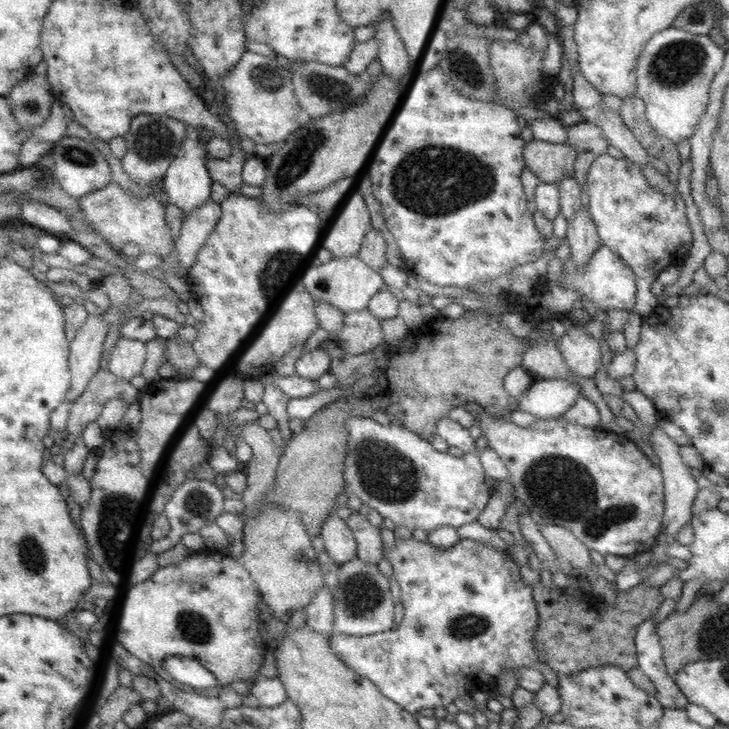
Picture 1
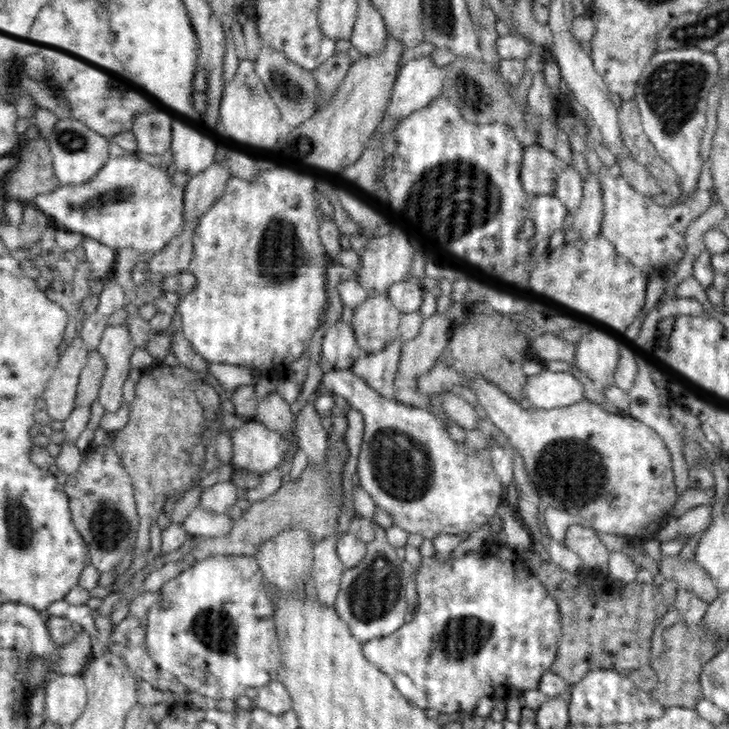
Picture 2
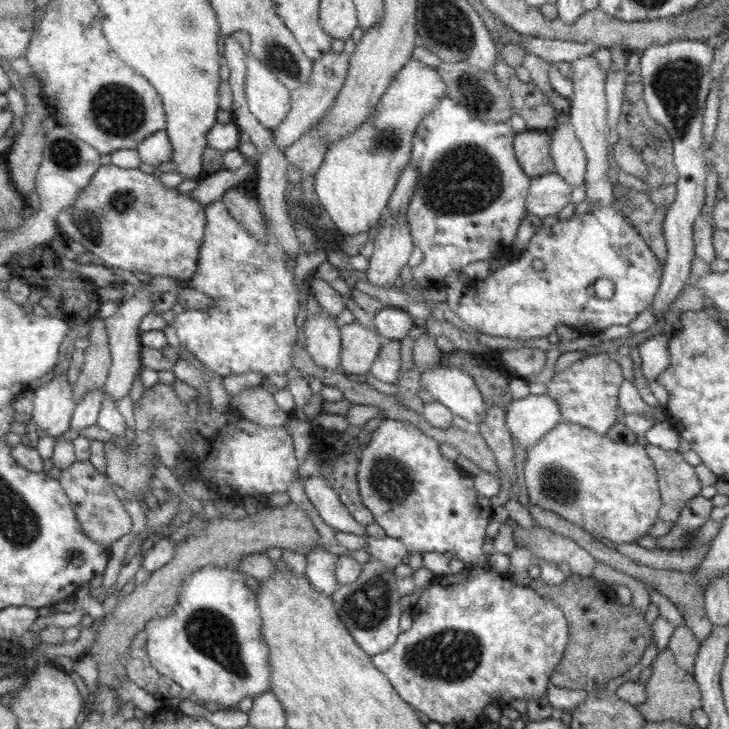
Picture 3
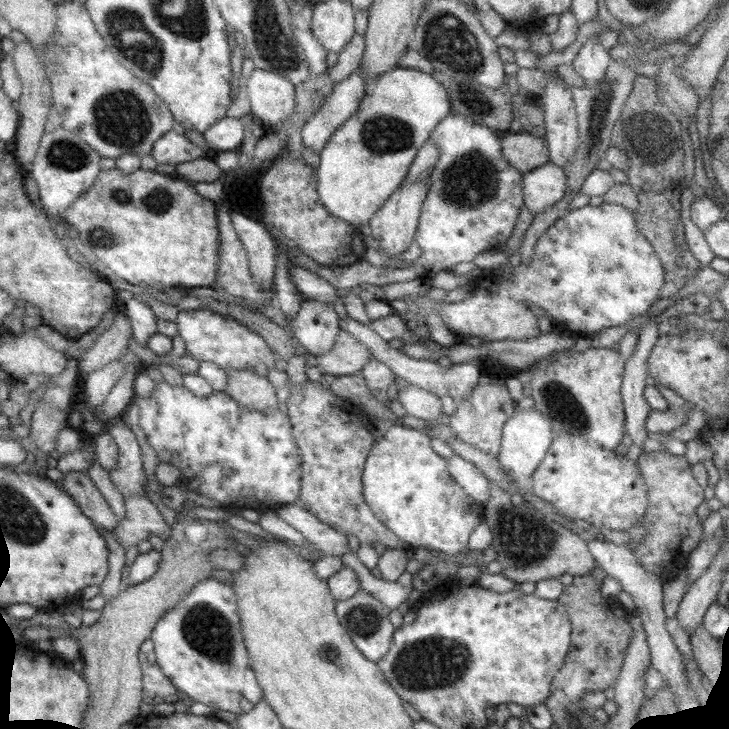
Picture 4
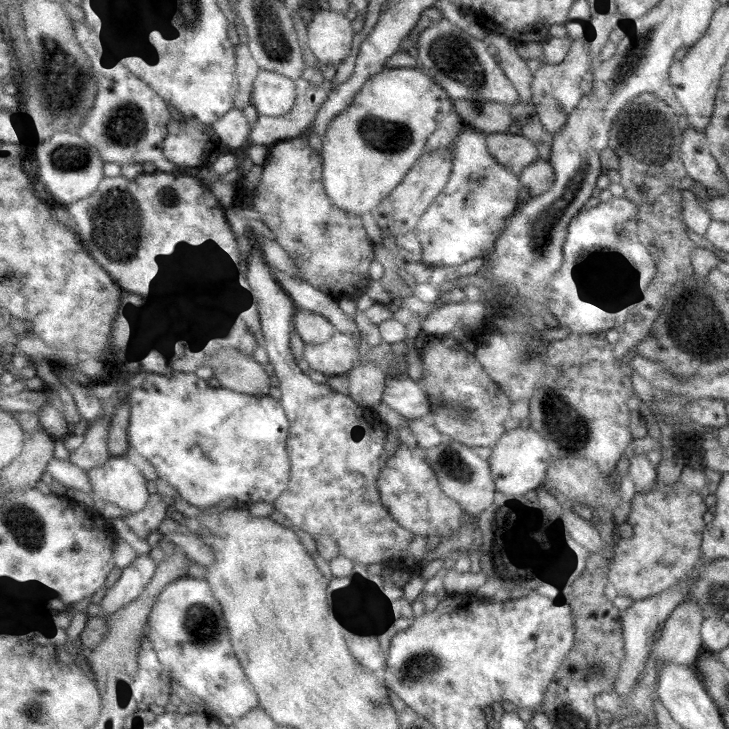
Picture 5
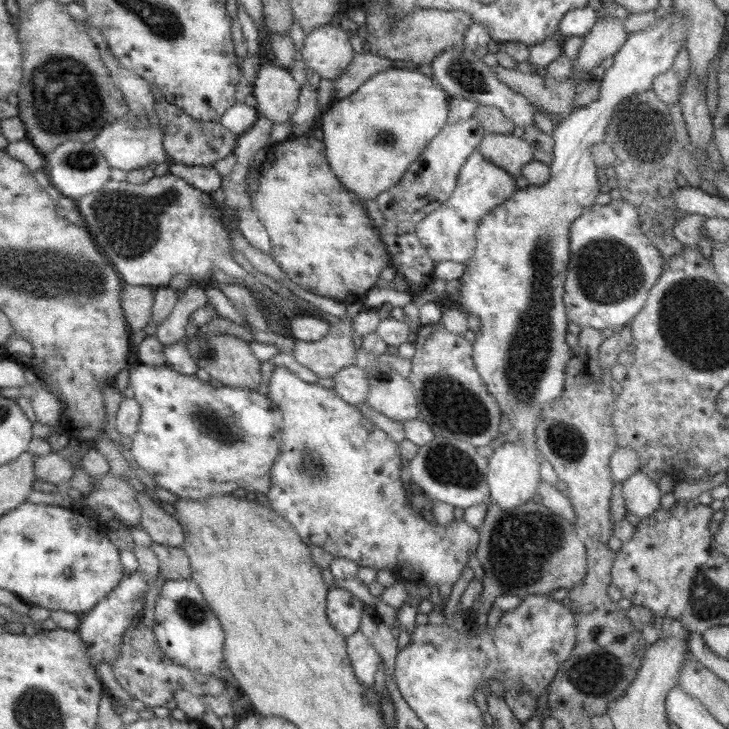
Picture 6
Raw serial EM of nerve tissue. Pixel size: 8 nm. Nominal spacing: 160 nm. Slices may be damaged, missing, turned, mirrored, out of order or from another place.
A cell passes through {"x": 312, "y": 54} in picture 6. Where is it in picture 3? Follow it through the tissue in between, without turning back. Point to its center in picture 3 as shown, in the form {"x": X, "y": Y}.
{"x": 337, "y": 14}

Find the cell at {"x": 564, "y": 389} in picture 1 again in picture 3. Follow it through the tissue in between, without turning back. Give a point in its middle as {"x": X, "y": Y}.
{"x": 527, "y": 419}

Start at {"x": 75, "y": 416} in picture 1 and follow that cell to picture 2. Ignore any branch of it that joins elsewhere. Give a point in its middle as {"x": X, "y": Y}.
{"x": 89, "y": 383}

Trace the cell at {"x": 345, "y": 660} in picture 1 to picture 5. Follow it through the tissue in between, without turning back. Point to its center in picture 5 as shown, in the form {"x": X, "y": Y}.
{"x": 469, "y": 653}

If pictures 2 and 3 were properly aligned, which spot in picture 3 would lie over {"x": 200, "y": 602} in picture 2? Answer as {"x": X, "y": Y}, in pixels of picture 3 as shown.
{"x": 197, "y": 607}

